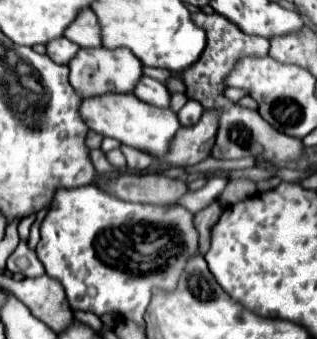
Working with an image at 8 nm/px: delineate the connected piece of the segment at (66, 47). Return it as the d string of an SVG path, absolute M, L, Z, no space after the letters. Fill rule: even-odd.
M67 38L51 40L51 44L47 44L47 56L57 64L69 64L77 52L79 52L79 46L75 46Z

